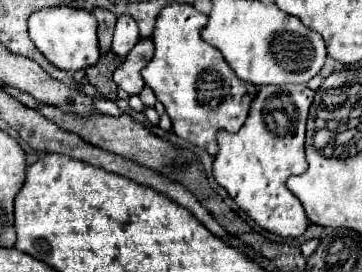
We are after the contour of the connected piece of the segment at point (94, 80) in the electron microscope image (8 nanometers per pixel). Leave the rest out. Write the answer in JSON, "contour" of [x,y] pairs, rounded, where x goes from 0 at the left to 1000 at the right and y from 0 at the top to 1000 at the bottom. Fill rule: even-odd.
{"contour":[[[298,195],[298,210],[276,210],[271,239],[243,246],[238,254],[238,283],[243,298],[265,320],[265,335],[287,357],[287,364],[320,364],[326,357],[326,320],[309,298],[309,268],[320,261],[320,246],[331,246],[331,217],[320,195]],[[315,327],[320,327],[320,357],[315,357]]]}

